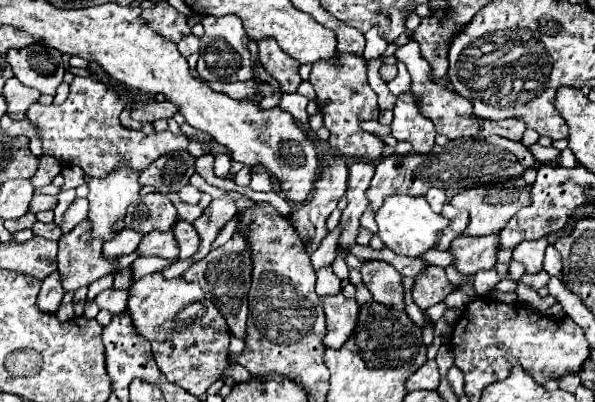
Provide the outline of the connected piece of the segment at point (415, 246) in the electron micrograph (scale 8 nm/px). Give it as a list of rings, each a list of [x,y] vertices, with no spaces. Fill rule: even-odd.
[[[395,195],[387,199],[377,211],[375,221],[379,225],[379,237],[383,245],[393,253],[407,257],[421,257],[425,251],[435,249],[435,245],[439,243],[439,233],[445,227],[449,227],[449,221],[443,215],[433,213],[425,197],[411,197],[411,195]]]

